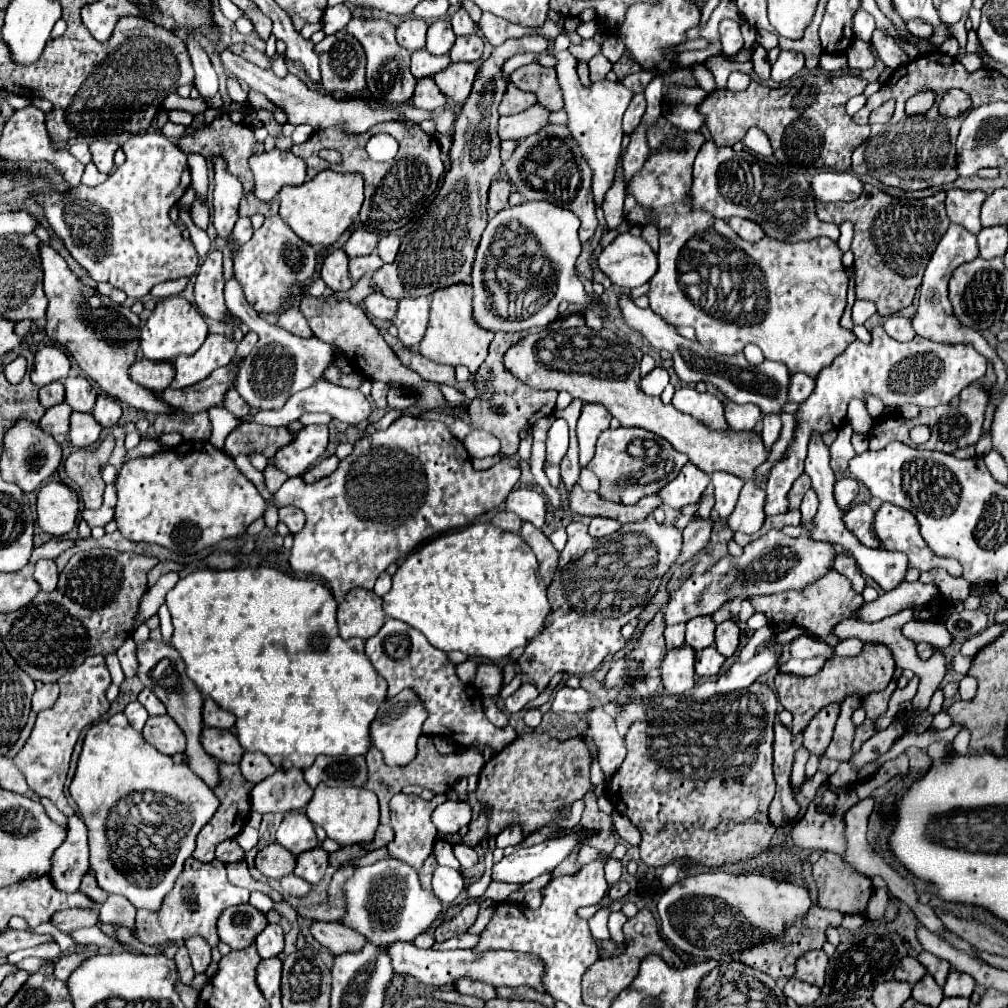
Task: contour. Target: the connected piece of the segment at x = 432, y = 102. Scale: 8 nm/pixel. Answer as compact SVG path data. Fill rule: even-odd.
M431 77L417 81L415 93L413 93L413 105L415 107L433 111L433 109L443 107L445 103L447 103L447 97L441 93L441 89L437 87L437 83Z

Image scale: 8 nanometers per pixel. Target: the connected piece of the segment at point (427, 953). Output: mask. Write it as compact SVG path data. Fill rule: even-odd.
M391 943L387 949L395 975L413 975L427 985L453 985L459 979L483 981L489 985L519 987L527 985L537 991L543 989L543 961L533 953L519 951L441 951L441 949L417 949L413 943Z

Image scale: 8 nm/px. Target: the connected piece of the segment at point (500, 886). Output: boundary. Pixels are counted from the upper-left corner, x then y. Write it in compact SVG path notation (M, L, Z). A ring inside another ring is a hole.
M492 881L485 891L485 896L477 900L477 903L480 903L482 900L484 900L484 898L492 899L497 903L504 902L511 893L519 890L520 888L521 885L519 884Z

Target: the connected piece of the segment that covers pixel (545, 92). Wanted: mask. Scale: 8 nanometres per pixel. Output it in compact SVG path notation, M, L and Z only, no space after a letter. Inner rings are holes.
M525 65L515 69L509 75L509 81L515 83L519 89L535 93L539 103L549 111L563 109L563 91L557 83L555 69L545 69L541 65Z

